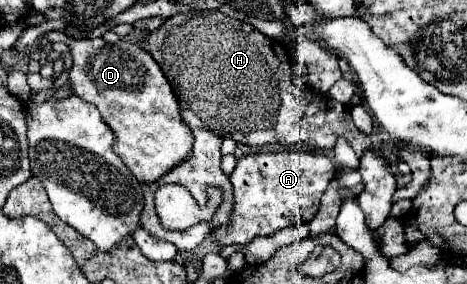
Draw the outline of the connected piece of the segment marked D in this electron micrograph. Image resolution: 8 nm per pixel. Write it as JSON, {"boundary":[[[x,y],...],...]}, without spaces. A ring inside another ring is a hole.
{"boundary":[[[52,31],[46,39],[52,43],[62,41],[70,47],[74,67],[70,69],[68,81],[72,83],[74,95],[98,107],[102,119],[116,135],[114,151],[140,183],[158,181],[158,177],[192,155],[192,129],[184,123],[180,103],[160,65],[148,51],[122,39],[118,43],[106,43],[100,37],[72,39],[62,31]]]}

